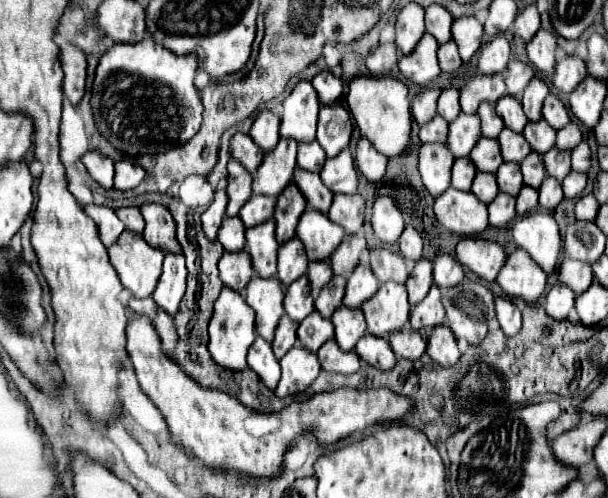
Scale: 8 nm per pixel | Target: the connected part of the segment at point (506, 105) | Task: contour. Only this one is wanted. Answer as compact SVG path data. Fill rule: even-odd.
M502 96L498 102L496 102L496 112L502 116L506 128L514 130L514 132L522 132L524 126L528 124L528 118L526 114L522 114L522 102L516 100L514 96Z

